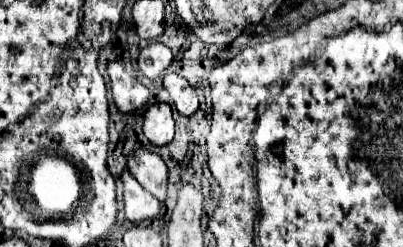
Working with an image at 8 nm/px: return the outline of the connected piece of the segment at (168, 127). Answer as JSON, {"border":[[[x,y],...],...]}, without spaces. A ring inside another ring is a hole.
{"border":[[[164,102],[148,106],[144,112],[142,132],[154,146],[164,146],[164,144],[172,142],[172,138],[174,138],[172,108]]]}

